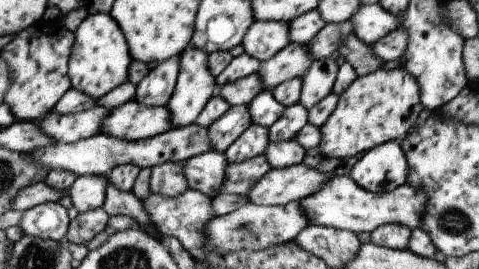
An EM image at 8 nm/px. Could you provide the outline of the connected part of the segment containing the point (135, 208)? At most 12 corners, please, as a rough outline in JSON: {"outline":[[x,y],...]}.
{"outline":[[107,184],[101,208],[108,216],[127,216],[141,228],[154,227],[132,191]]}

